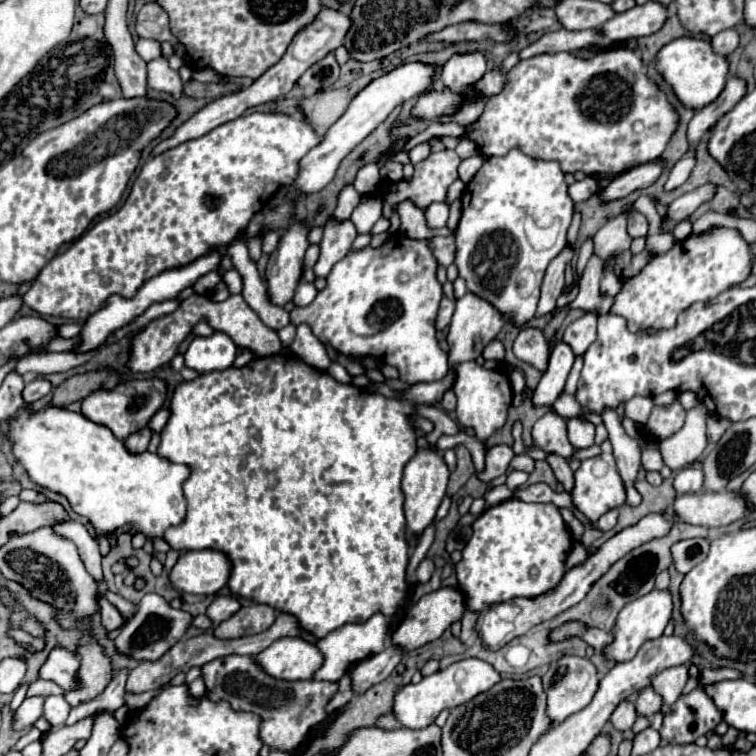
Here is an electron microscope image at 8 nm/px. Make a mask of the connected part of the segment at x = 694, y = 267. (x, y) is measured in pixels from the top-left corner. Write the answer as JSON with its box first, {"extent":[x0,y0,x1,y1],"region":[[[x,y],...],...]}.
{"extent":[610,227,754,331],"region":[[[714,227],[704,233],[690,233],[686,239],[676,241],[666,253],[656,253],[646,263],[646,267],[634,275],[634,277],[620,277],[622,289],[614,297],[614,303],[610,307],[610,313],[618,313],[628,321],[630,331],[648,331],[648,329],[672,329],[676,325],[676,317],[686,311],[694,303],[710,303],[714,297],[724,293],[726,289],[732,289],[734,285],[740,285],[746,281],[752,273],[754,253],[750,251],[750,245],[744,241],[738,229],[726,229],[726,227]]]}

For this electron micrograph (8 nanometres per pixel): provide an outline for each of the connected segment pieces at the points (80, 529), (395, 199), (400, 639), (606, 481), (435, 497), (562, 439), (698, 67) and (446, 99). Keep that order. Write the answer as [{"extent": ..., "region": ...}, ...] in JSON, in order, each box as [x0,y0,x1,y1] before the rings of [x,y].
[{"extent":[52,521,104,583],"region":[[[62,521],[62,523],[54,523],[52,531],[56,535],[64,537],[64,539],[74,541],[88,573],[94,577],[96,583],[100,583],[104,579],[104,575],[102,575],[102,555],[100,555],[98,541],[88,533],[88,529],[78,521],[74,521],[74,527],[70,527],[68,521]]]},{"extent":[382,149,460,217],"region":[[[444,149],[440,153],[430,153],[428,159],[420,161],[414,165],[414,177],[412,181],[398,181],[398,183],[382,183],[382,193],[384,193],[384,217],[392,215],[392,209],[396,209],[398,203],[410,199],[414,201],[416,207],[426,209],[430,203],[434,201],[444,201],[446,197],[446,189],[448,185],[452,185],[458,179],[458,165],[460,165],[460,157],[456,155],[456,151]]]},{"extent":[392,587,466,653],"region":[[[446,587],[446,589],[438,589],[434,593],[428,593],[406,613],[404,621],[392,633],[392,643],[398,645],[404,653],[410,653],[430,641],[436,641],[454,621],[458,621],[464,615],[464,611],[466,611],[464,595],[458,589]]]},{"extent":[572,441,626,523],"region":[[[604,441],[600,445],[600,449],[602,449],[602,453],[598,457],[582,461],[580,469],[574,473],[576,485],[572,491],[572,501],[574,501],[576,509],[582,511],[592,523],[596,523],[598,517],[604,515],[606,511],[616,509],[616,507],[624,505],[624,501],[626,501],[626,491],[622,487],[622,479],[618,477],[618,469],[616,469],[616,463],[614,463],[614,457],[610,451],[610,443]]]},{"extent":[402,449,448,539],"region":[[[418,449],[416,457],[408,461],[406,469],[404,469],[404,477],[402,477],[402,491],[404,491],[404,513],[406,513],[406,525],[412,537],[420,539],[420,535],[424,533],[424,529],[428,525],[434,523],[436,519],[436,511],[446,495],[446,485],[448,485],[448,467],[444,463],[444,459],[434,453],[434,451],[426,451],[426,449]]]},{"extent":[532,413,576,457],"region":[[[546,413],[542,419],[536,421],[532,429],[534,447],[546,453],[558,453],[560,457],[572,455],[576,449],[568,443],[566,437],[566,419],[558,413]]]},{"extent":[656,37,728,109],"region":[[[680,37],[664,45],[656,55],[656,71],[664,77],[664,81],[672,87],[674,95],[688,109],[702,109],[712,103],[718,93],[724,89],[728,79],[728,61],[712,51],[710,41]]]},{"extent":[412,87,462,119],"region":[[[442,87],[442,89],[434,89],[426,95],[422,95],[418,99],[418,103],[414,105],[412,113],[416,117],[422,117],[422,119],[436,119],[440,117],[442,113],[444,115],[450,115],[458,109],[462,97],[460,95],[454,95],[450,89]]]}]

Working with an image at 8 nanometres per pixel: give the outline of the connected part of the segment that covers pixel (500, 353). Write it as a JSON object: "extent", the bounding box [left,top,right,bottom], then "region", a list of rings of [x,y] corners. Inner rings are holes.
{"extent":[482,339,504,361],"region":[[[498,339],[490,341],[486,347],[484,347],[484,353],[482,353],[484,359],[494,359],[494,361],[504,361],[504,347]]]}

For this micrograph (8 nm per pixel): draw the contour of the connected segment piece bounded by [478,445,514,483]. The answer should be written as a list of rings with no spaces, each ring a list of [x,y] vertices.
[[[498,445],[498,447],[488,449],[488,453],[486,453],[486,469],[482,473],[478,473],[478,477],[484,483],[488,483],[488,481],[504,475],[508,465],[510,465],[510,461],[512,461],[512,457],[514,457],[514,453],[506,445]]]

